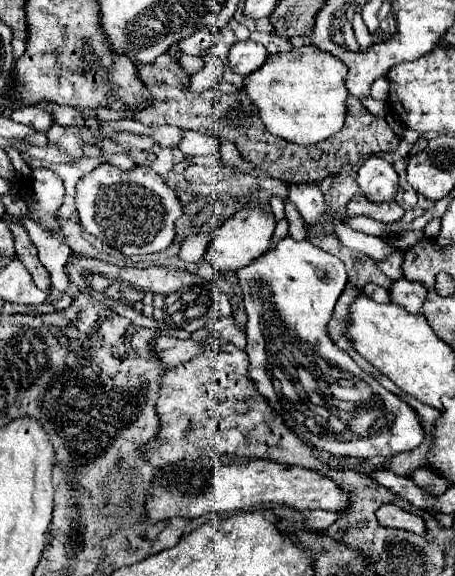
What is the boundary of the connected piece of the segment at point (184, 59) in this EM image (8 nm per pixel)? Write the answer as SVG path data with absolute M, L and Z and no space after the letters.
M181 55L179 57L179 63L181 63L181 67L183 69L187 69L187 73L195 73L197 69L201 69L201 57L193 57L193 55Z

